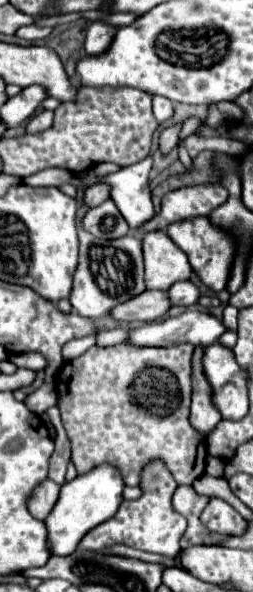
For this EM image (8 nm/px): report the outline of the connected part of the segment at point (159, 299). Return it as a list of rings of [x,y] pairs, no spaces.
[[[145,290],[143,294],[111,308],[111,318],[123,320],[123,322],[133,322],[133,320],[153,322],[153,320],[161,318],[169,308],[171,308],[171,302],[165,292]]]

